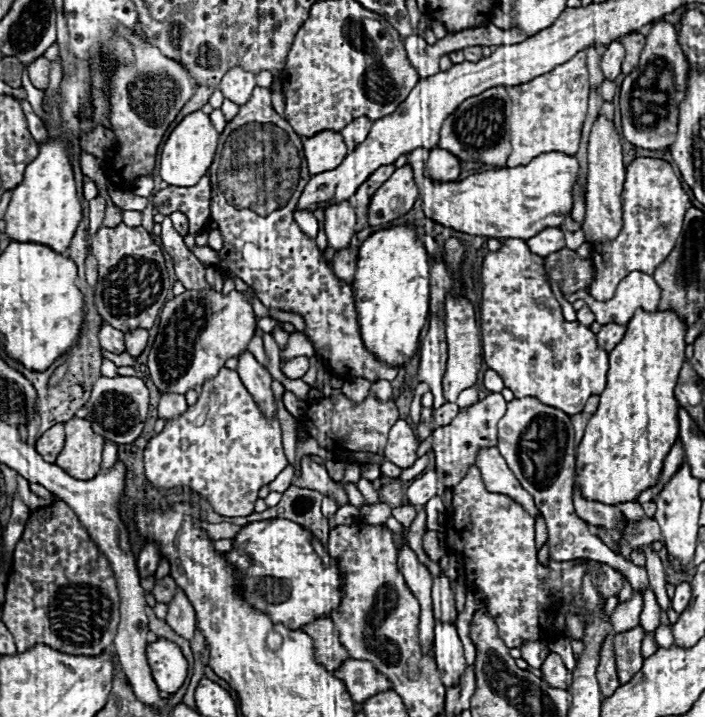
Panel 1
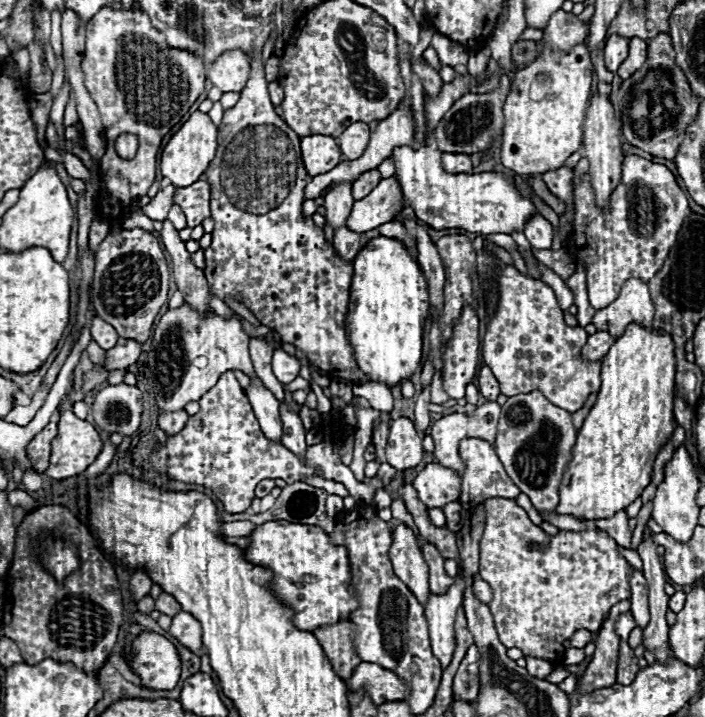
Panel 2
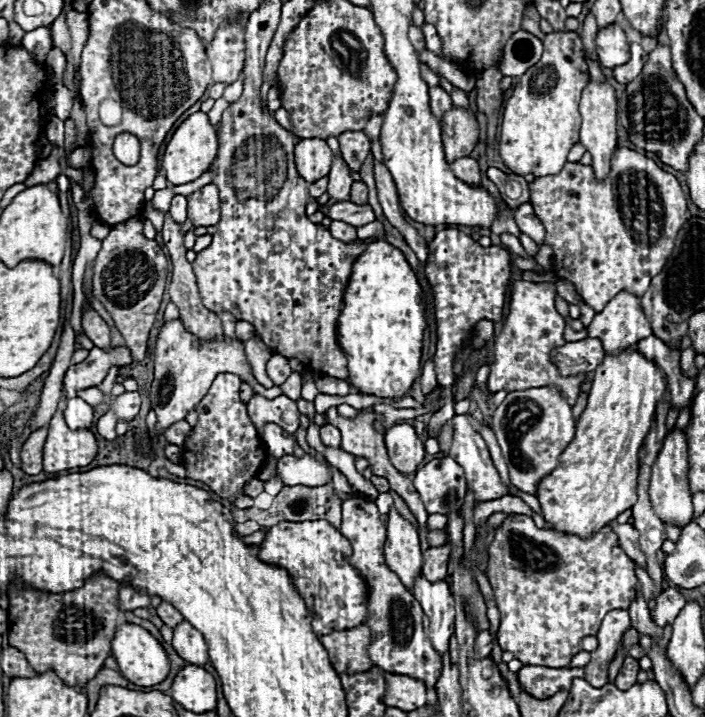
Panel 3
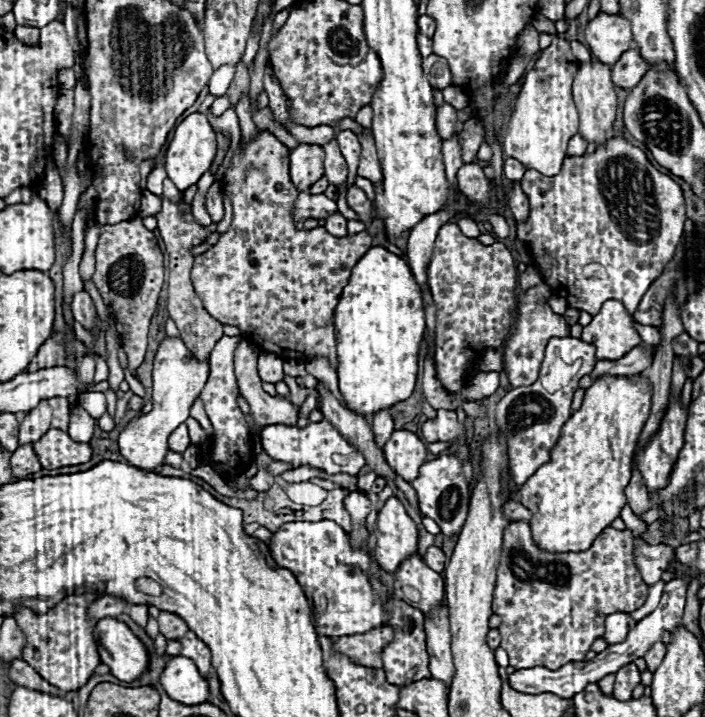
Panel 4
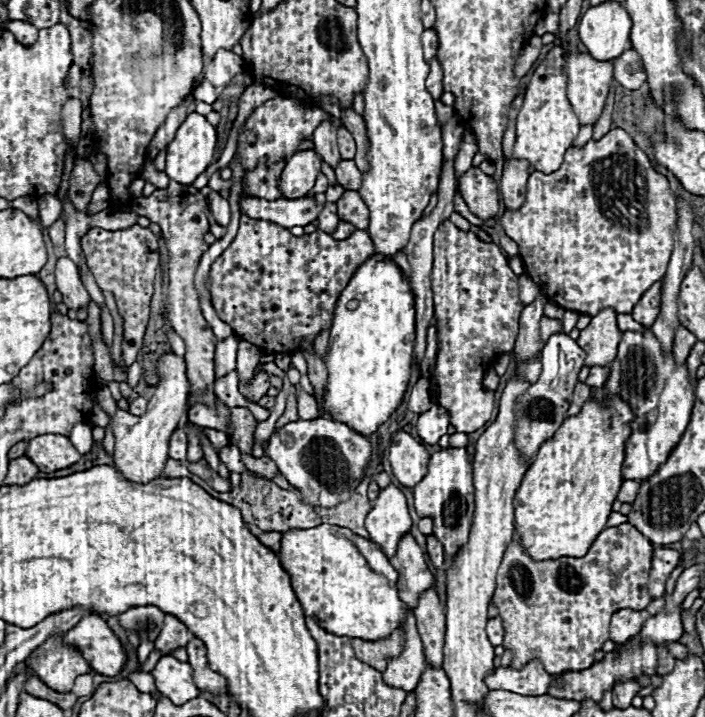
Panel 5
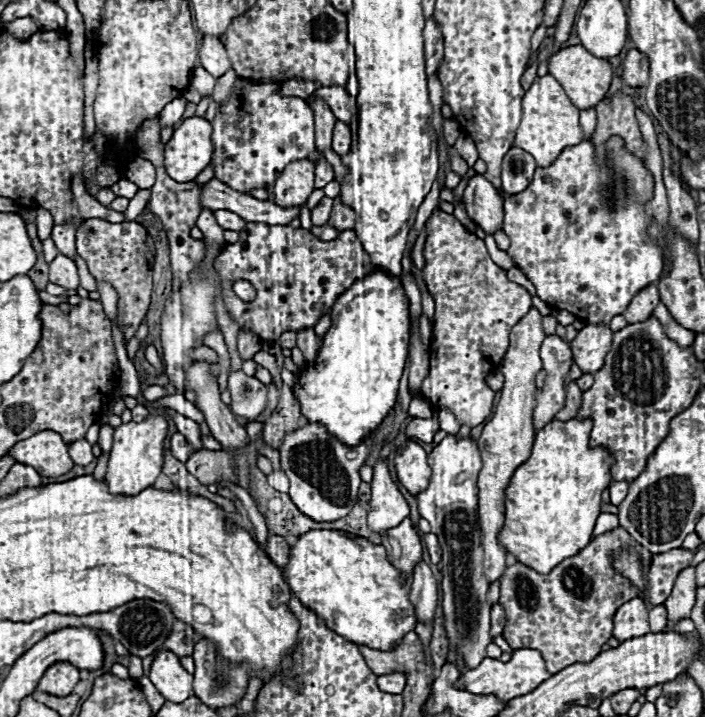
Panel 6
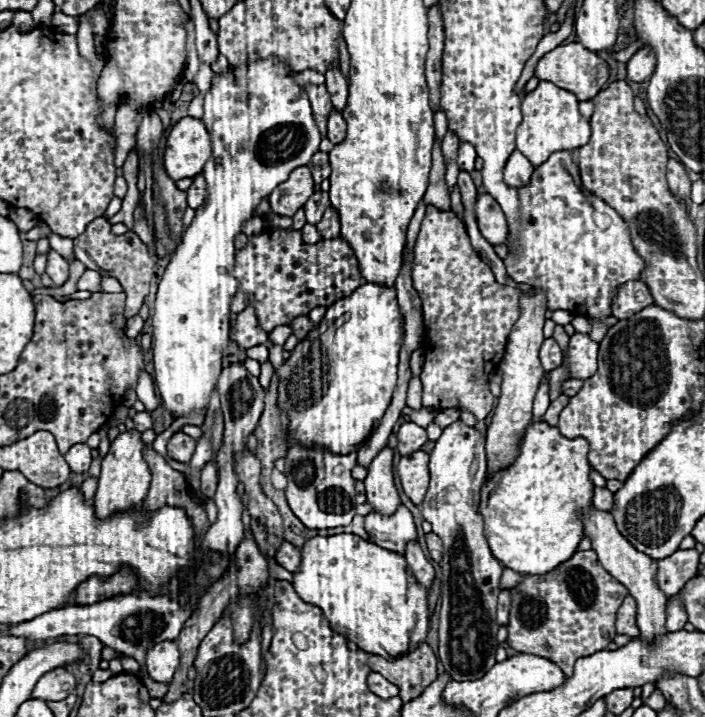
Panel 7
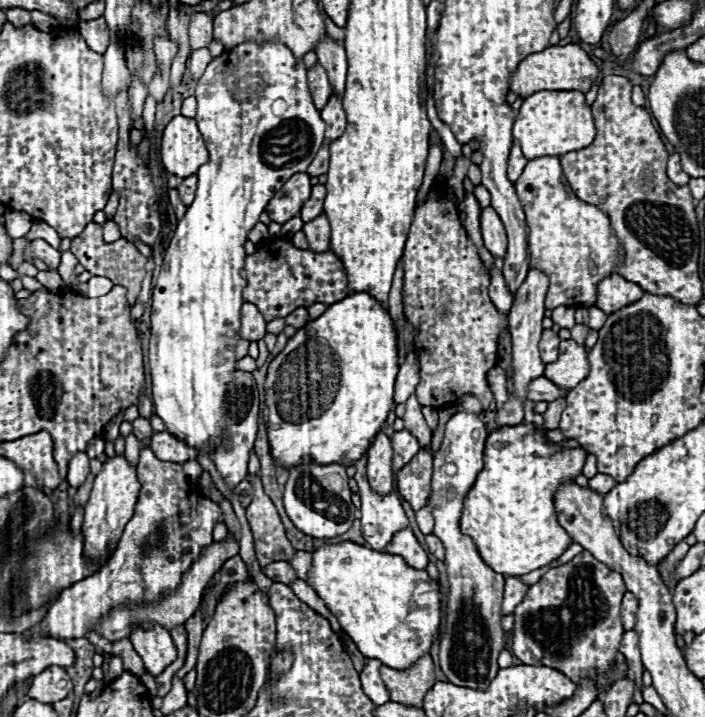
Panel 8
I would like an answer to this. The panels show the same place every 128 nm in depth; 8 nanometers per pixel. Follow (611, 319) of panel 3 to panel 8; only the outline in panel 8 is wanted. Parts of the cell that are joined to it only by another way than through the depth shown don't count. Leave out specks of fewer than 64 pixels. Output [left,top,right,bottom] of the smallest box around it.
[544,340,590,390]

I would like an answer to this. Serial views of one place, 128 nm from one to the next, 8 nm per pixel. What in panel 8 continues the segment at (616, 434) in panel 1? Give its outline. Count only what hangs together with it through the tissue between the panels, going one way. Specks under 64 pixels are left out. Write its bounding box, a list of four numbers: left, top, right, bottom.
[460,424,584,576]

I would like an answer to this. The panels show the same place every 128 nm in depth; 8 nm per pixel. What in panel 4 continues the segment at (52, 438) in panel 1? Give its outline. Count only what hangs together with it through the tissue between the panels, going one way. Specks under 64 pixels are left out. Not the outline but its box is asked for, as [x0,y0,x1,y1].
[10,444,40,478]

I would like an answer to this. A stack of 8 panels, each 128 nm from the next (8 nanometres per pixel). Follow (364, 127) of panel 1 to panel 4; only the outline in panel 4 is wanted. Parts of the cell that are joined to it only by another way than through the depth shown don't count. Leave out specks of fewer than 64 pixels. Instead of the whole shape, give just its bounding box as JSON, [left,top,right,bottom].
[336,130,360,178]

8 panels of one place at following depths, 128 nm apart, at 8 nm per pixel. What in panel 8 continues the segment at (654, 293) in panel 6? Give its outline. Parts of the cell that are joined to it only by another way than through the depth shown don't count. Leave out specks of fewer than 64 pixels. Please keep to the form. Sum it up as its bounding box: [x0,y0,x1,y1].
[594,274,644,314]

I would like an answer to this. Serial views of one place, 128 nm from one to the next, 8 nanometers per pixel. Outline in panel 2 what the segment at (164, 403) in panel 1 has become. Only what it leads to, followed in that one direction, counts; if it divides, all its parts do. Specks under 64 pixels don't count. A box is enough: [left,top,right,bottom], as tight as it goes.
[158,410,188,436]

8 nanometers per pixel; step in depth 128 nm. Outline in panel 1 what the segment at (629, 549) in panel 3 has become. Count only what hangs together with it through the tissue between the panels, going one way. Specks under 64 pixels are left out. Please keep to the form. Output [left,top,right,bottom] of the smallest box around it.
[574,490,626,532]

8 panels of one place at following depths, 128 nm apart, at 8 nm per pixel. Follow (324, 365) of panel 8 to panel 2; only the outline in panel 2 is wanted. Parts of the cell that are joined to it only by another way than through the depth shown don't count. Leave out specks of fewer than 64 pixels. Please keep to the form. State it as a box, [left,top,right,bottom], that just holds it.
[346,236,430,388]

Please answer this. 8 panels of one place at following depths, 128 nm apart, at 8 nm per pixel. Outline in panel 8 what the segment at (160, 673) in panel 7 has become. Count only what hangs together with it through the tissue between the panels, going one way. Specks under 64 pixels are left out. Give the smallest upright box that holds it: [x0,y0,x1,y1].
[130,624,176,674]

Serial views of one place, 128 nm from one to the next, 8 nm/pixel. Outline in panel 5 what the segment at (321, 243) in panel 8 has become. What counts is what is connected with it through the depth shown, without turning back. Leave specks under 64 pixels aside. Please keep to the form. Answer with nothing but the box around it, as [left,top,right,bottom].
[336,190,368,230]

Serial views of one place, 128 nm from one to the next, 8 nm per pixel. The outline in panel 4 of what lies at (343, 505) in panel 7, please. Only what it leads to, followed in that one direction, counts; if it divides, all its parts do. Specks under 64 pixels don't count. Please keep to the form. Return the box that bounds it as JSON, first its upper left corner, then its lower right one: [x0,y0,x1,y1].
[262,420,364,476]

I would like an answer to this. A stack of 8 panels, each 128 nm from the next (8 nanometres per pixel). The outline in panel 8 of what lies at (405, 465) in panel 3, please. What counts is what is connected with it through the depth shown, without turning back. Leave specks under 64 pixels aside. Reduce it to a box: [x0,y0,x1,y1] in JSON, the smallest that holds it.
[398,450,432,512]

